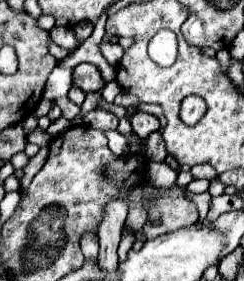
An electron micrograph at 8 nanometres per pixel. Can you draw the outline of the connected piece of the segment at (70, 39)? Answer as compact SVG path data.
M55 26L51 30L51 40L61 46L61 48L67 48L67 50L73 50L77 46L77 36L75 36L75 30L73 28L63 28L63 26Z

